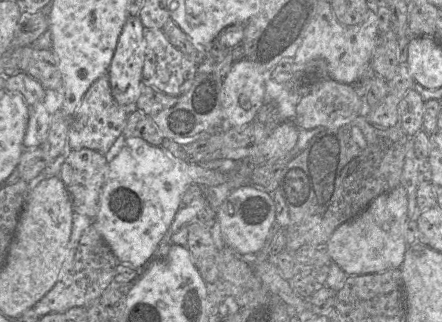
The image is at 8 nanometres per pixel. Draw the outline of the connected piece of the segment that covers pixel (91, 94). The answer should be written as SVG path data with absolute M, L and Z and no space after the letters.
M108 75L101 76L91 85L75 113L70 117L67 137L70 147L72 150L88 148L106 154L122 136L128 115L136 109L119 105L112 95Z

